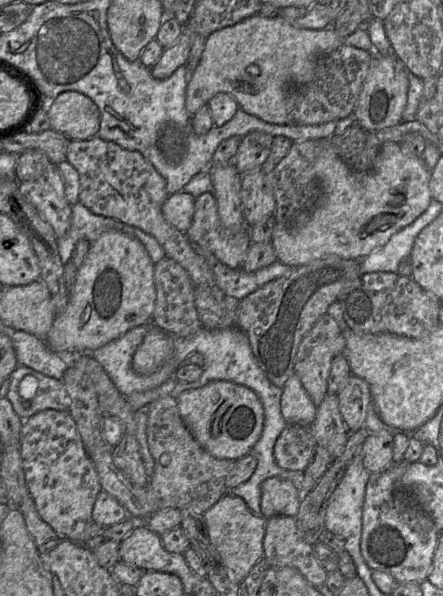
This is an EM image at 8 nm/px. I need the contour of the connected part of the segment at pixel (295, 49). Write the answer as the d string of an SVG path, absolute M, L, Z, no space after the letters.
M249 16L212 32L198 65L188 77L185 107L193 116L217 93L231 95L247 114L273 124L293 124L293 89L311 79L316 59L343 43L332 27L298 28L280 16Z

